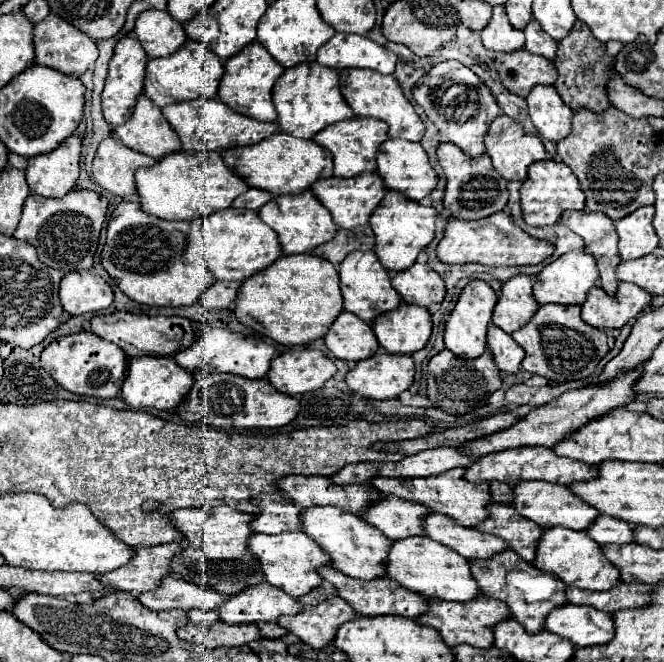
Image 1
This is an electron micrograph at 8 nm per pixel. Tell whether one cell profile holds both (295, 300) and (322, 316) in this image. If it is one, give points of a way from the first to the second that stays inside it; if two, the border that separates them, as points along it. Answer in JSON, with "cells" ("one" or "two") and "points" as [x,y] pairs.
{"cells":"one","points":[[324,304]]}

